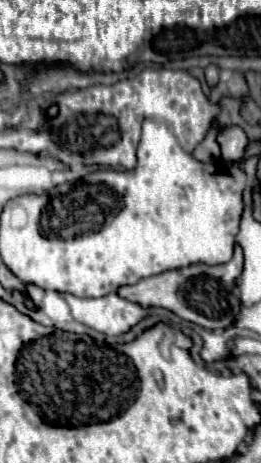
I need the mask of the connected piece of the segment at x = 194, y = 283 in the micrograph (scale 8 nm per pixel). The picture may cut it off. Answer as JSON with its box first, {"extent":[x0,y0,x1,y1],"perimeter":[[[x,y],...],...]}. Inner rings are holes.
{"extent":[119,245,243,331],"perimeter":[[[237,245],[231,261],[223,265],[189,265],[183,269],[165,271],[153,277],[139,281],[137,285],[121,287],[119,295],[127,297],[129,301],[139,303],[141,307],[163,307],[173,311],[177,317],[191,321],[203,329],[219,331],[227,329],[235,323],[235,317],[241,309],[241,301],[235,295],[235,281],[243,269],[243,251]]]}

